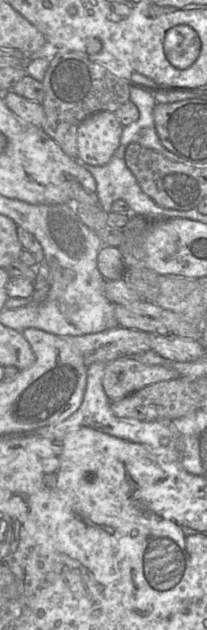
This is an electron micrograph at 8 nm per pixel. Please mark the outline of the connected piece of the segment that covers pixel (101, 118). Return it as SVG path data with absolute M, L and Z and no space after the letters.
M101 111L87 117L77 130L78 160L103 166L120 145L123 126L113 112Z

